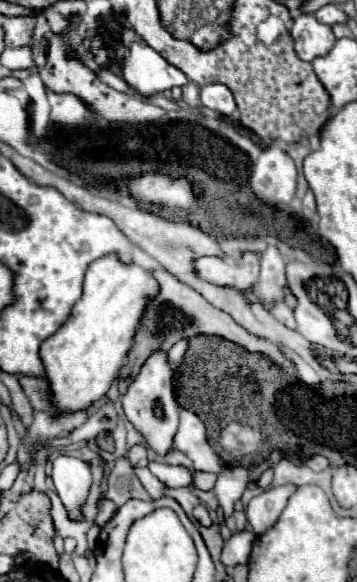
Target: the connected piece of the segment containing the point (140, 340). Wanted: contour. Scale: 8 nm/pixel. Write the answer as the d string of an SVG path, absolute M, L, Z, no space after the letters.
M157 268L153 270L155 280L159 282L159 294L157 298L151 298L151 302L145 306L143 312L143 322L139 326L139 330L135 332L135 342L131 346L131 350L127 352L127 360L123 364L123 368L119 370L119 394L125 394L129 384L135 380L135 376L139 374L143 362L155 352L155 350L163 350L167 352L173 344L177 344L183 338L193 338L197 334L207 334L207 336L221 336L229 342L235 342L239 346L243 346L249 352L257 352L263 354L265 358L269 358L273 364L277 364L279 368L291 368L295 370L295 364L281 352L281 348L277 344L271 344L263 338L257 338L253 334L249 334L245 328L241 328L227 312L211 306L211 302L207 302L195 288L187 286L185 282L179 282L171 272L167 272L165 268Z

